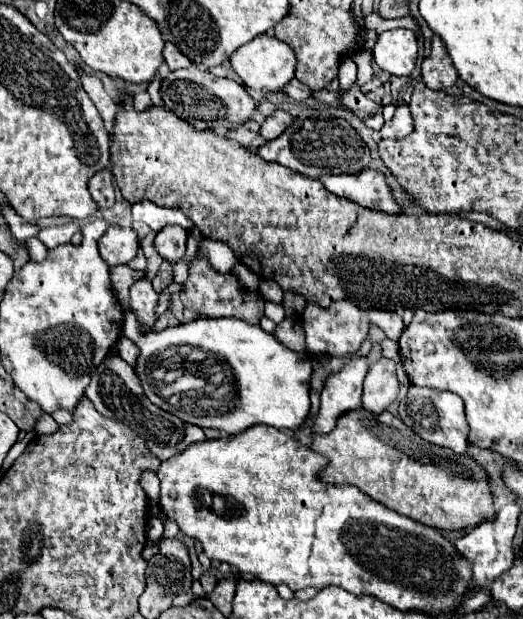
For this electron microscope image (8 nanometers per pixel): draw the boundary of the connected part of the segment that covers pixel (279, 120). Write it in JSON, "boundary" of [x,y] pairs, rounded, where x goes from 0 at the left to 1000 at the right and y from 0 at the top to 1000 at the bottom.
{"boundary":[[[526,178],[518,187],[507,191],[507,197],[499,200],[499,220],[507,226],[526,226],[533,223],[533,216],[541,216],[541,210],[549,210],[549,204],[556,200],[560,187],[553,181],[541,178]]]}

